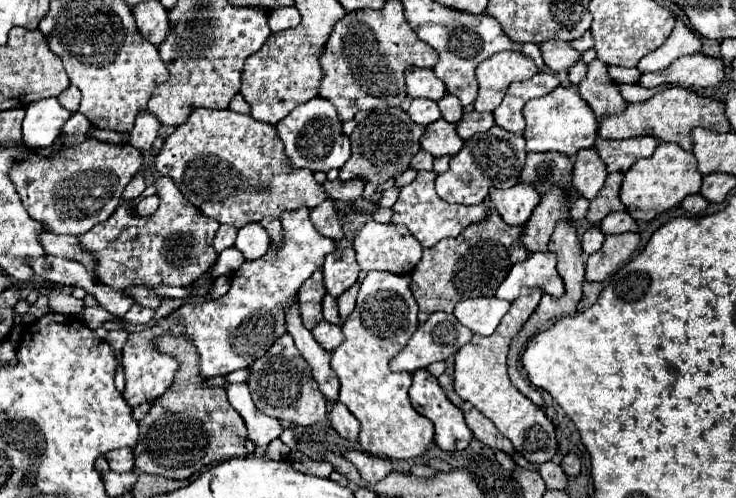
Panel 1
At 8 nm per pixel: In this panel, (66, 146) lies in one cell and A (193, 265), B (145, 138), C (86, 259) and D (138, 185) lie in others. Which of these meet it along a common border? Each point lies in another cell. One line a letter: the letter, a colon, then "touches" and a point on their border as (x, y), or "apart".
A: touches (101, 222)
B: touches (136, 148)
C: touches (60, 234)
D: touches (127, 184)

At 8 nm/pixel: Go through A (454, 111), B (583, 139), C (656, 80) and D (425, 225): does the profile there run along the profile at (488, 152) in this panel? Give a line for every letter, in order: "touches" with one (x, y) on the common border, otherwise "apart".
A: apart
B: touches (525, 142)
C: apart
D: touches (450, 202)

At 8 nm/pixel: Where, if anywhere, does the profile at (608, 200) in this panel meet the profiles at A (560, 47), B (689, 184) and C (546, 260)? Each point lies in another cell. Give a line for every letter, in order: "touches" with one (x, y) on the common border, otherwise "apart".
A: apart
B: touches (619, 195)
C: apart

